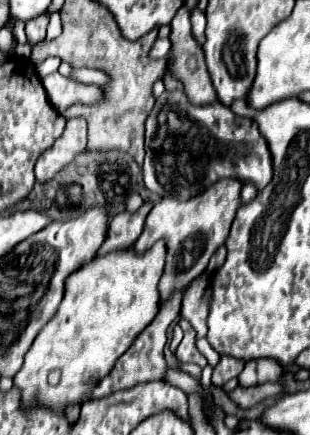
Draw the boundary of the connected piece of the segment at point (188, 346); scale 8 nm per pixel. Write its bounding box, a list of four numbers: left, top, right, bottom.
[176,318,206,368]

